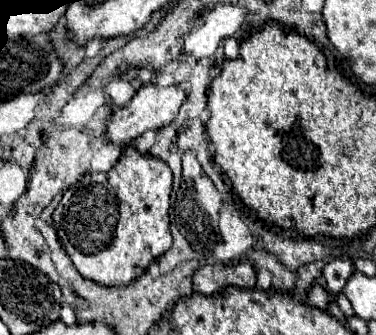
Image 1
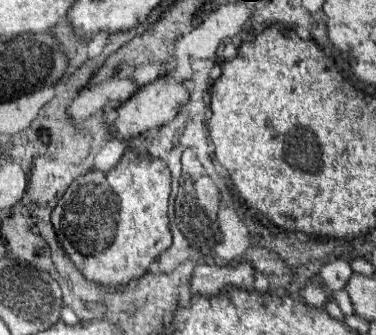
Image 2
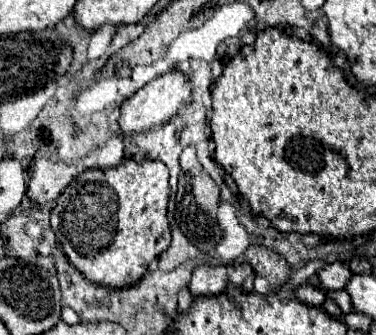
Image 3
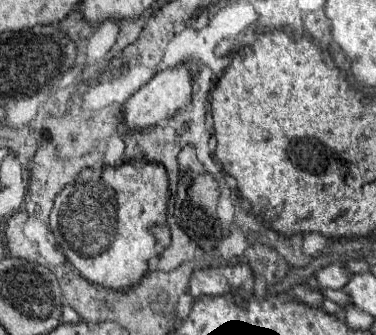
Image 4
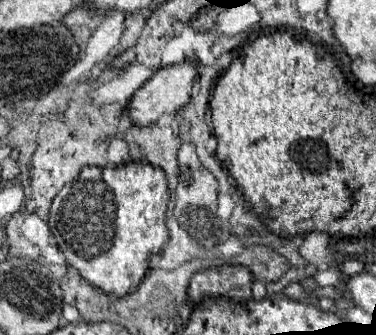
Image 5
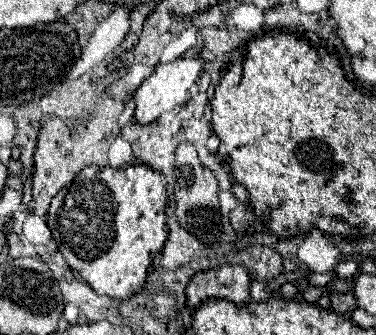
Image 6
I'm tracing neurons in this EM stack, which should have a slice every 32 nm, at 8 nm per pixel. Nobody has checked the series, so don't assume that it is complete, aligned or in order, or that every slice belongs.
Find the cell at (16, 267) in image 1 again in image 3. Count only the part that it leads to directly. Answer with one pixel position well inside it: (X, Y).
(27, 299)

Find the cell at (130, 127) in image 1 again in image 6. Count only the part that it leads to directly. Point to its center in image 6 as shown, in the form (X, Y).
(170, 86)

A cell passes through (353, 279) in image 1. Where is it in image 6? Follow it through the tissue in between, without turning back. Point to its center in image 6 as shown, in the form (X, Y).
(375, 294)

